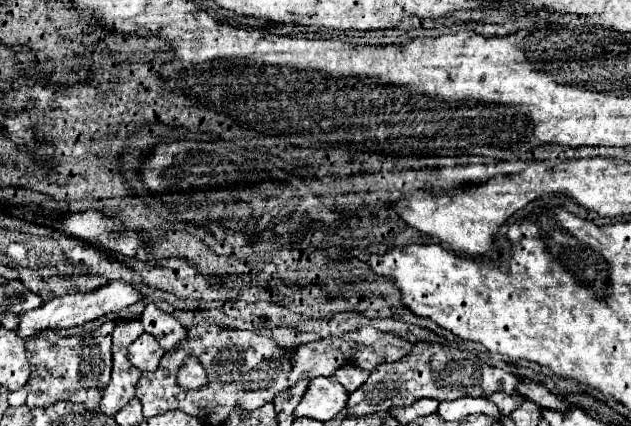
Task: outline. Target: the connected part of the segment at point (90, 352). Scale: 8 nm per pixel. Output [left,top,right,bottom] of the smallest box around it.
[25,320,115,410]

